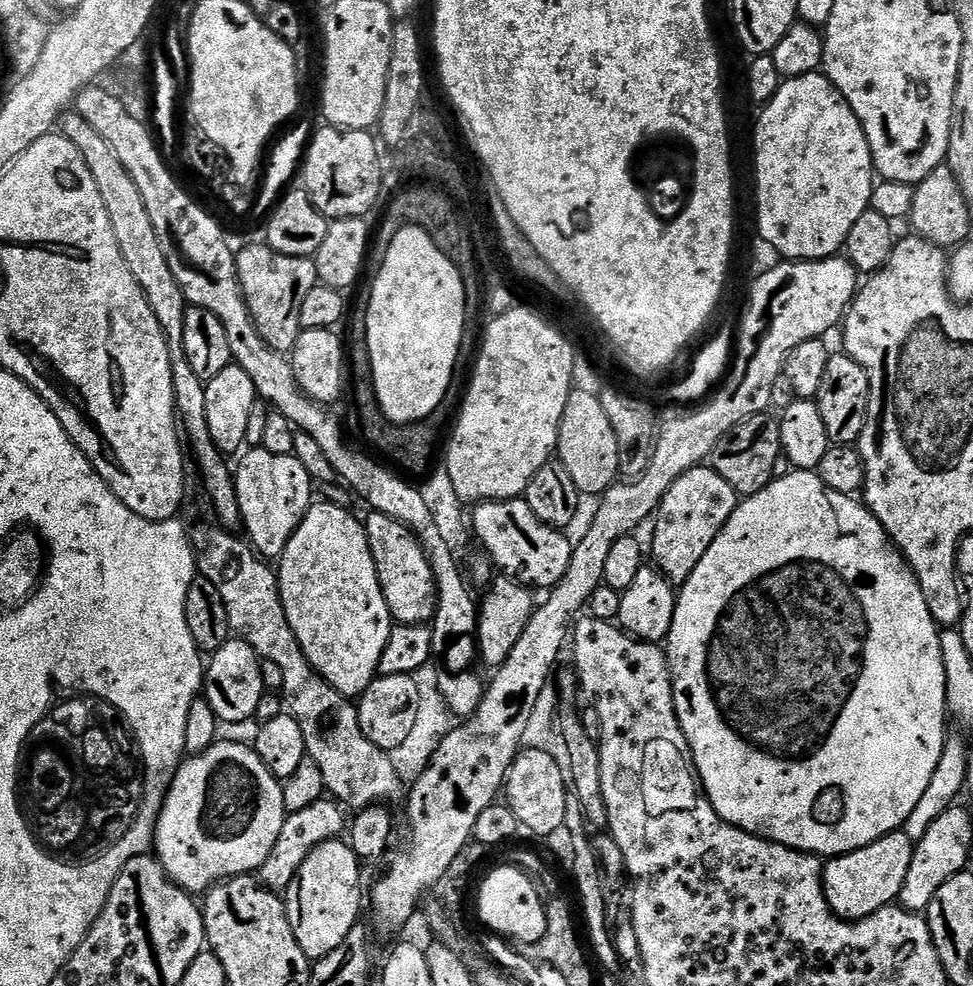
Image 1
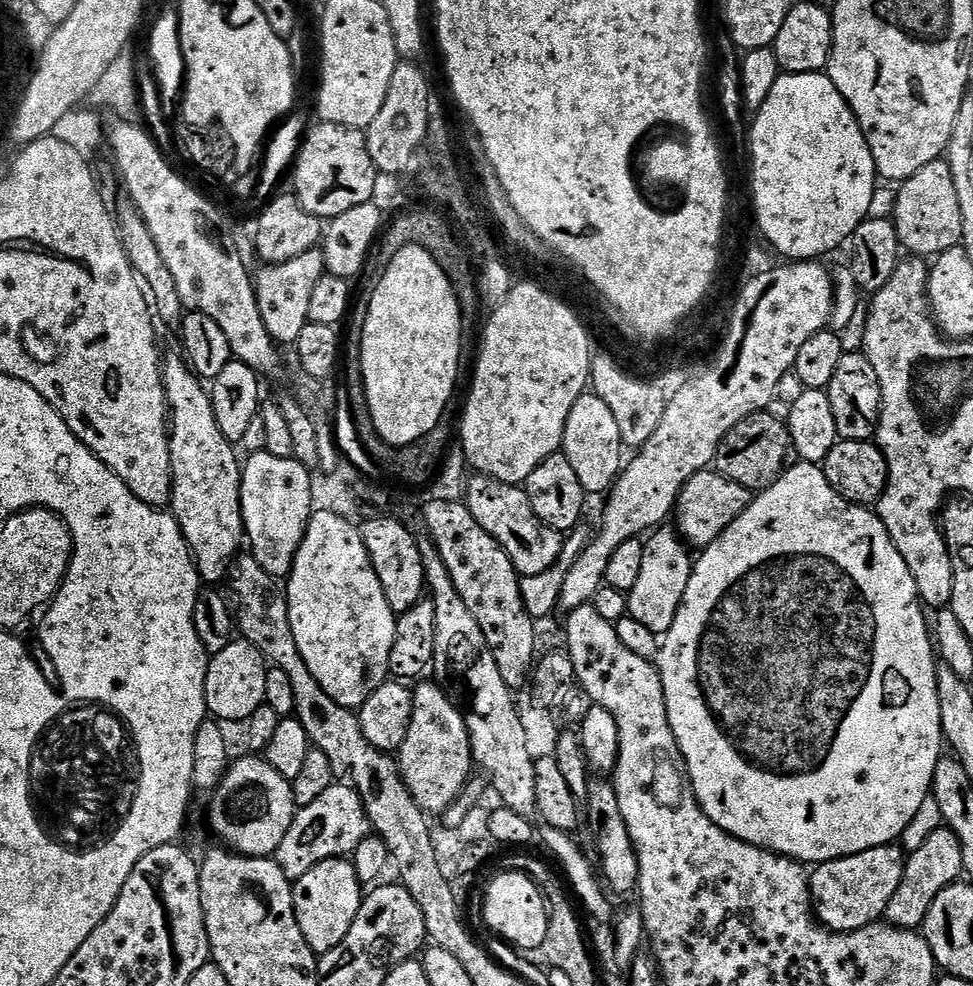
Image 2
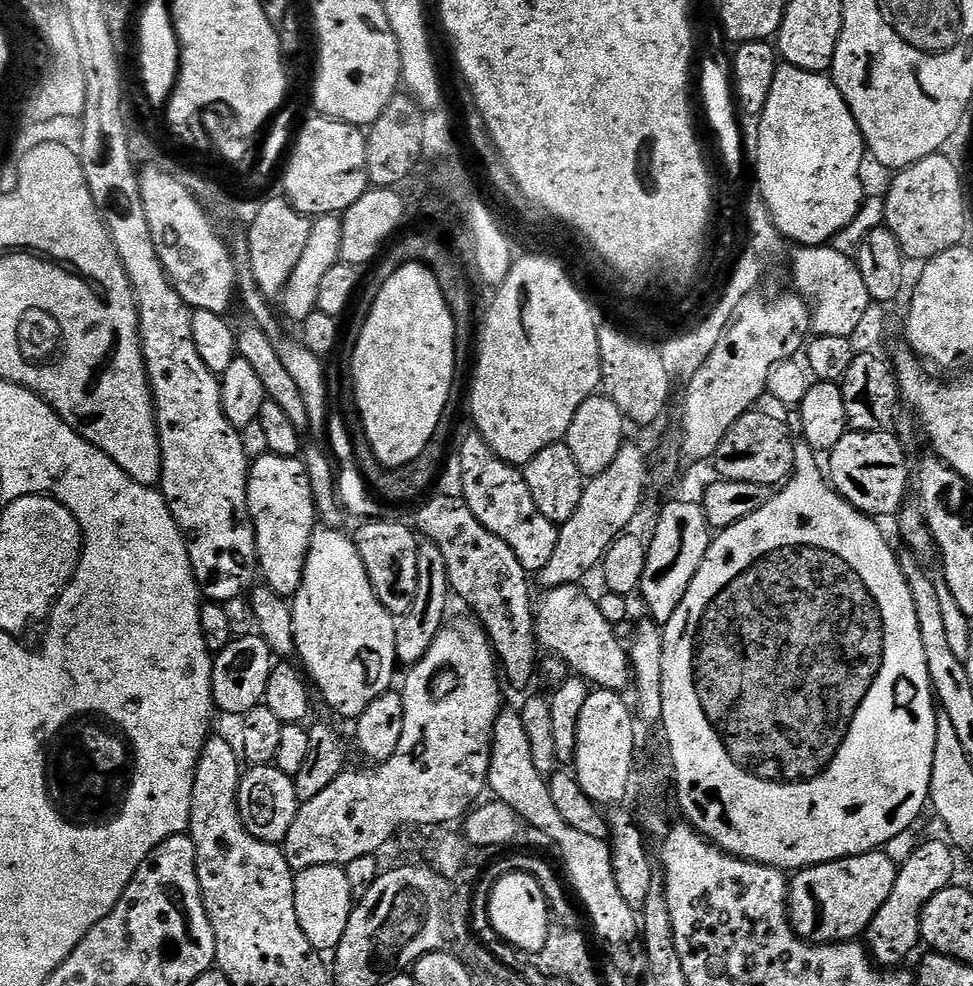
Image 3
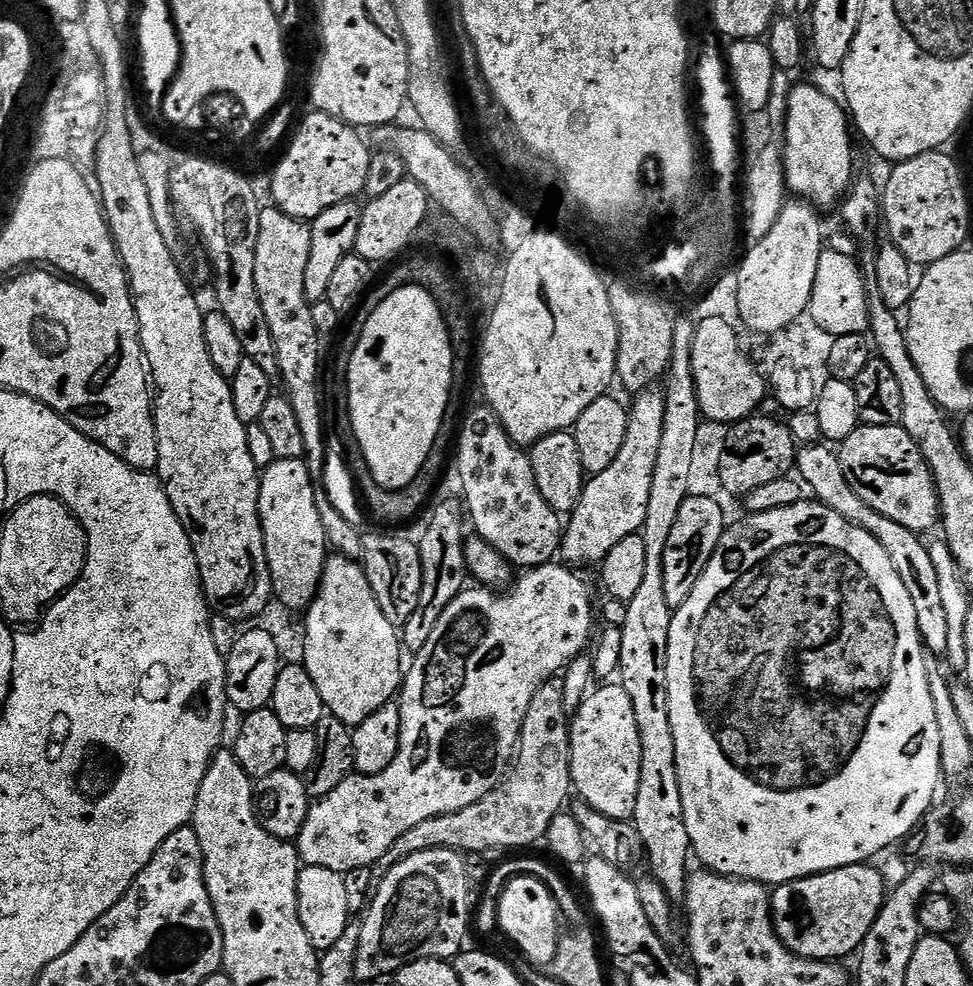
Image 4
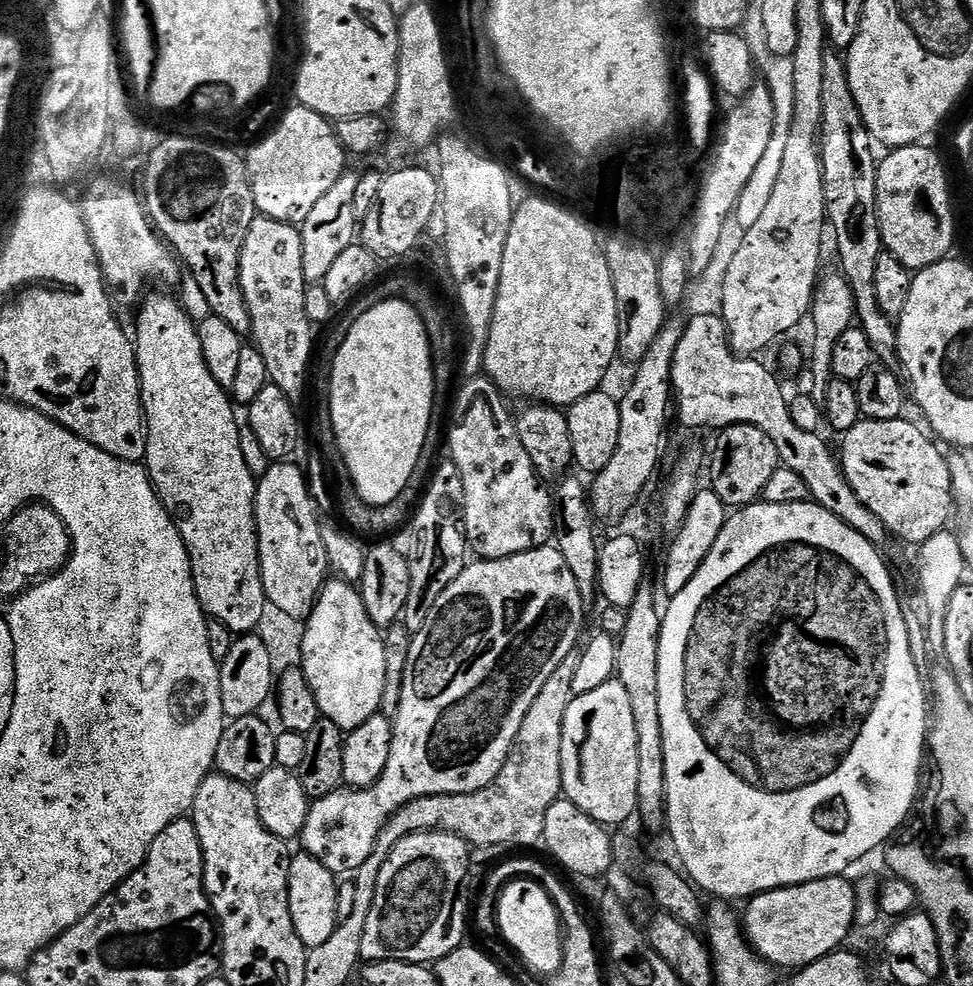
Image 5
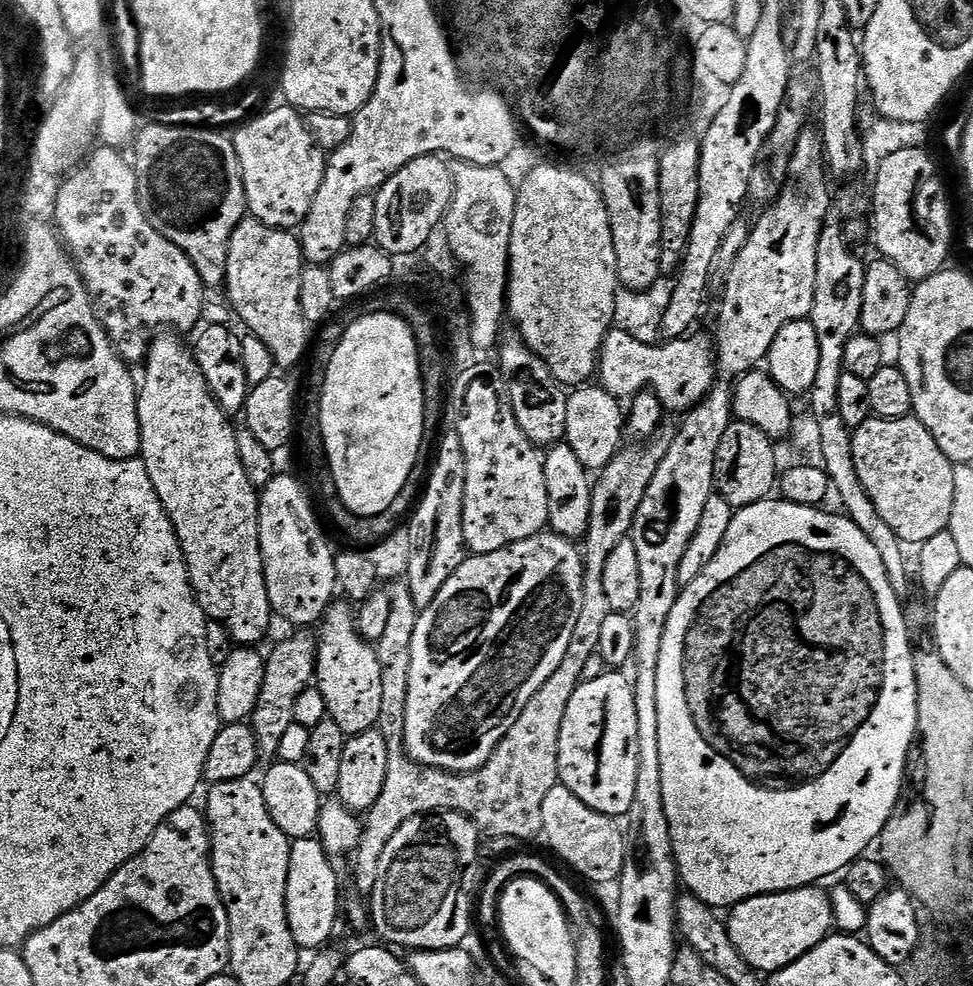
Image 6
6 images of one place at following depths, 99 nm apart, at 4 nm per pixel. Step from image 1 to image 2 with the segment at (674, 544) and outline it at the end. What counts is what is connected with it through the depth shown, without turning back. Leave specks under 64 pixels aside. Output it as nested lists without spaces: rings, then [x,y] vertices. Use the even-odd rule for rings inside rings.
[[[715,470],[699,472],[689,478],[686,486],[682,486],[680,497],[676,499],[675,527],[693,549],[706,549],[751,506],[753,499],[752,489],[736,484],[721,472]]]

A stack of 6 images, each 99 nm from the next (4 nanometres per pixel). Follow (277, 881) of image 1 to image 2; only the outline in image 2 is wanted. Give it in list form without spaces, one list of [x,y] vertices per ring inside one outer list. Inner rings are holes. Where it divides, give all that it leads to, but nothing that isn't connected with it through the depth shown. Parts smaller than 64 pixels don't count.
[[[334,782],[326,794],[314,798],[310,806],[299,809],[292,819],[286,838],[274,853],[276,865],[284,871],[286,878],[295,882],[318,862],[351,857],[352,853],[370,834],[370,821],[364,813],[360,795],[343,782]]]

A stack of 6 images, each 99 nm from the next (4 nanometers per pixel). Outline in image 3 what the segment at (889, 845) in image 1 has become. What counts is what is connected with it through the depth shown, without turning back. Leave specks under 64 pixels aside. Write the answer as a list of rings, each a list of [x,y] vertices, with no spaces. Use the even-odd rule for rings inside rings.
[[[877,850],[874,852],[863,852],[861,856],[848,856],[845,860],[833,860],[831,864],[818,864],[803,869],[797,880],[793,879],[790,884],[790,900],[800,912],[813,916],[808,920],[804,928],[809,932],[807,935],[818,944],[835,944],[837,942],[852,942],[863,937],[867,933],[874,914],[890,898],[890,890],[894,890],[896,873],[898,871],[897,861],[888,857],[887,851]]]

